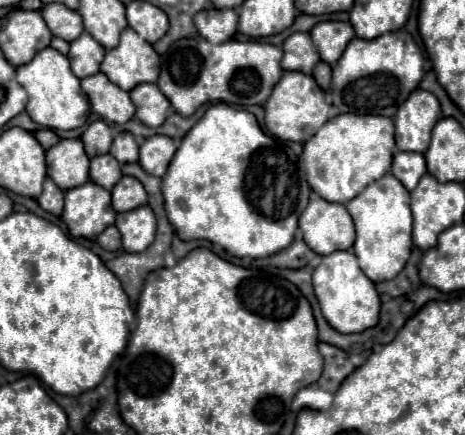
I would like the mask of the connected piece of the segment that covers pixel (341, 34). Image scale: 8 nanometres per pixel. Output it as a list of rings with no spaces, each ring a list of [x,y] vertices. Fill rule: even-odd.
[[[321,21],[311,29],[311,39],[319,49],[321,59],[329,65],[333,65],[341,57],[343,49],[353,37],[355,31],[351,23],[345,21]]]

